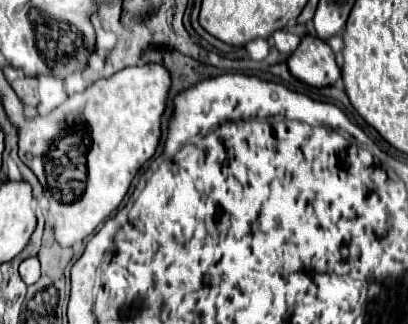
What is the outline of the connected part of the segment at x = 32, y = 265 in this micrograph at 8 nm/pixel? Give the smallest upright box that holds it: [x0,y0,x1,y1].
[20,257,40,285]

